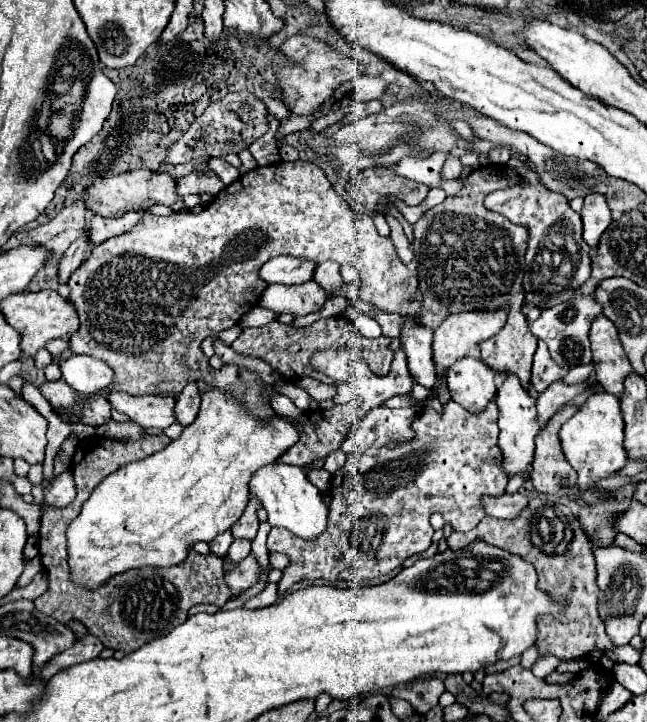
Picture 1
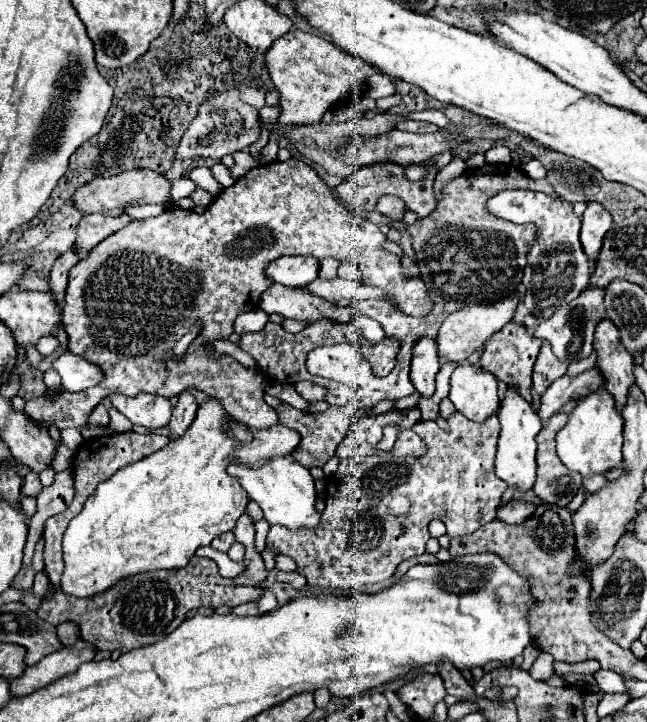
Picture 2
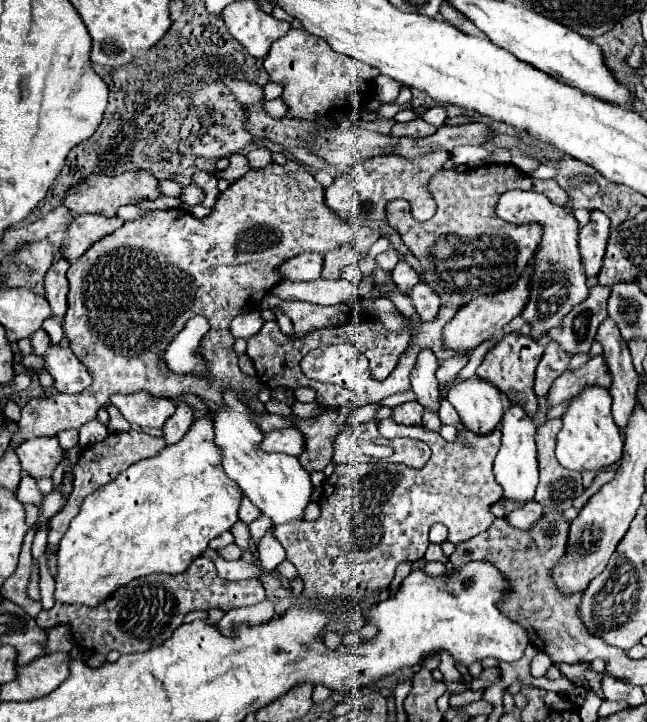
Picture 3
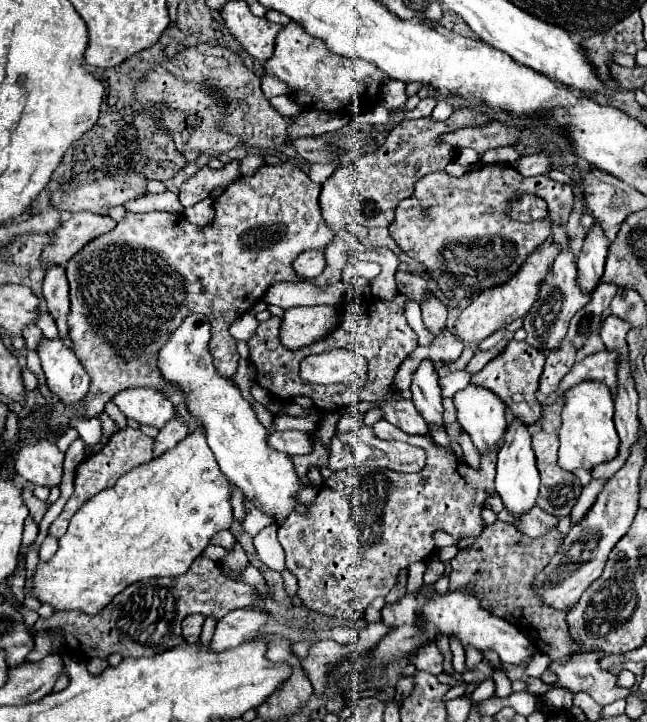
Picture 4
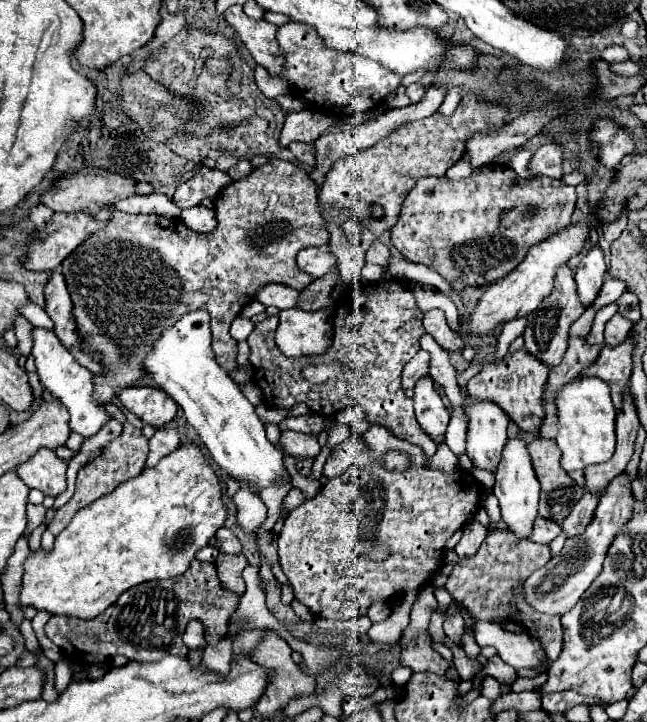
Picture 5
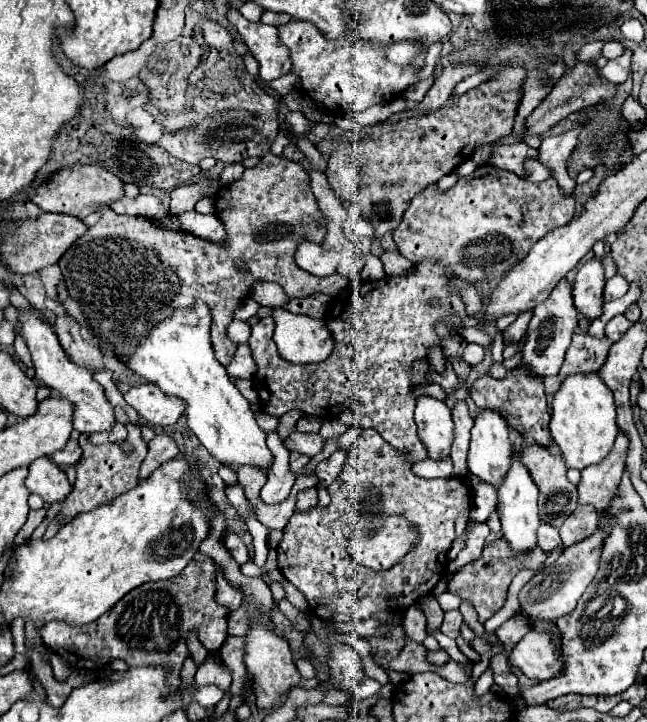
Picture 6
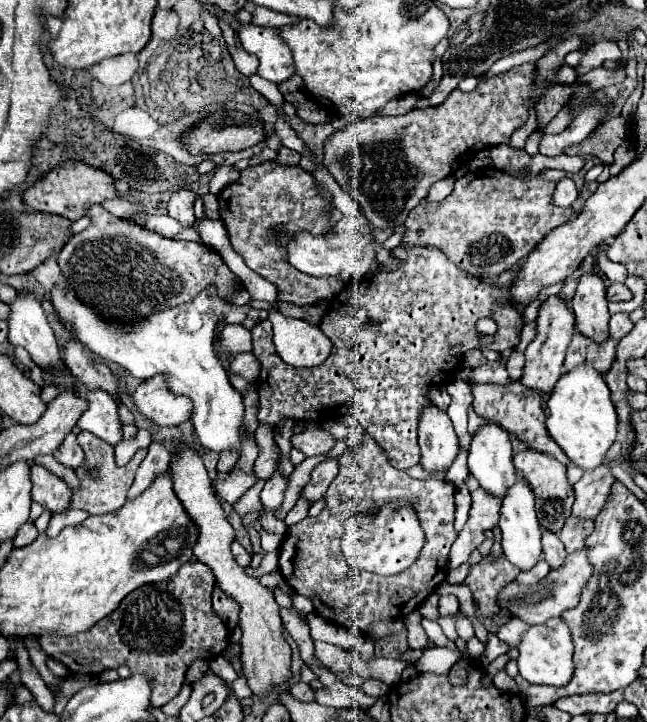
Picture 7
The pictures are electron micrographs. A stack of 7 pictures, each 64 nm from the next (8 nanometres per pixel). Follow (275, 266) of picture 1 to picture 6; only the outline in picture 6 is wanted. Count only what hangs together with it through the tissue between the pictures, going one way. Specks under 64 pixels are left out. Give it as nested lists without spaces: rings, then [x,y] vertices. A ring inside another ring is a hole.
[[[302,242],[294,258],[302,270],[314,276],[330,276],[336,272],[338,266],[338,252],[324,250],[320,244],[314,242]]]

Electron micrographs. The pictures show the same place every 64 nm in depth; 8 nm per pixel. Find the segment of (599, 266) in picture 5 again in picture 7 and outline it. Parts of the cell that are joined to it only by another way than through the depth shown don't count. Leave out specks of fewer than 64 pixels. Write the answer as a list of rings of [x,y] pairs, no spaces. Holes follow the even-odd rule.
[[[596,270],[582,274],[578,280],[578,288],[572,298],[572,310],[576,314],[576,328],[584,336],[596,342],[608,338],[608,300],[604,280],[596,274]]]

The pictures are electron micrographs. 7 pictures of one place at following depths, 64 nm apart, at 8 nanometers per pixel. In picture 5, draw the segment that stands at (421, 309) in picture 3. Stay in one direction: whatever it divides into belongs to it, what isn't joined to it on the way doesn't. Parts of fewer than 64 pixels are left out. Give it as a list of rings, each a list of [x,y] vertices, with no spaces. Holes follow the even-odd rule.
[[[434,308],[434,310],[424,312],[424,330],[426,330],[428,334],[432,334],[434,340],[436,340],[442,348],[462,352],[464,342],[450,330],[450,326],[448,326],[446,316],[444,316],[442,310]]]

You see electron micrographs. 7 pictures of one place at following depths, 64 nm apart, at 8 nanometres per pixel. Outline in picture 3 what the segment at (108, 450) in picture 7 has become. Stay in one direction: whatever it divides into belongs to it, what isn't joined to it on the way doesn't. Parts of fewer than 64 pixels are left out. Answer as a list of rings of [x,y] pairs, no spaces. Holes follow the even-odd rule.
[[[128,430],[128,432],[120,432],[120,434],[110,434],[106,440],[94,444],[94,446],[88,446],[82,450],[76,466],[72,468],[72,474],[74,474],[74,490],[68,498],[68,506],[62,508],[60,514],[56,514],[54,518],[50,518],[48,522],[48,548],[50,548],[50,556],[48,556],[48,570],[52,576],[56,576],[56,552],[58,552],[58,544],[60,544],[60,538],[64,536],[64,532],[68,530],[68,524],[70,520],[78,514],[84,498],[88,494],[92,494],[94,490],[98,490],[100,484],[108,484],[114,476],[118,476],[122,470],[126,470],[128,466],[132,466],[134,462],[138,460],[144,460],[144,458],[150,458],[150,456],[156,456],[156,452],[160,452],[162,448],[166,446],[164,438],[156,438],[156,436],[150,436],[146,432],[136,432],[136,430]]]

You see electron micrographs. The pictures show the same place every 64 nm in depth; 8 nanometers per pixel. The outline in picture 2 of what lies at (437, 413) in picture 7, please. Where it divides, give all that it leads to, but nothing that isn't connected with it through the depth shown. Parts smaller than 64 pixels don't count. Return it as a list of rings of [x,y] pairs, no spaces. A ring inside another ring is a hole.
[[[420,338],[412,348],[412,370],[410,380],[422,396],[430,396],[434,392],[434,376],[440,370],[436,342],[432,338]]]

